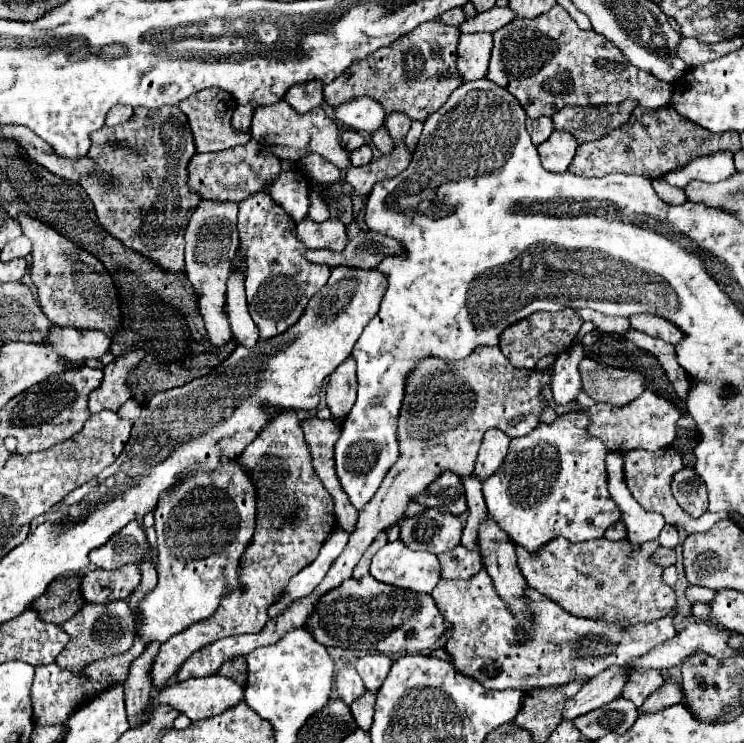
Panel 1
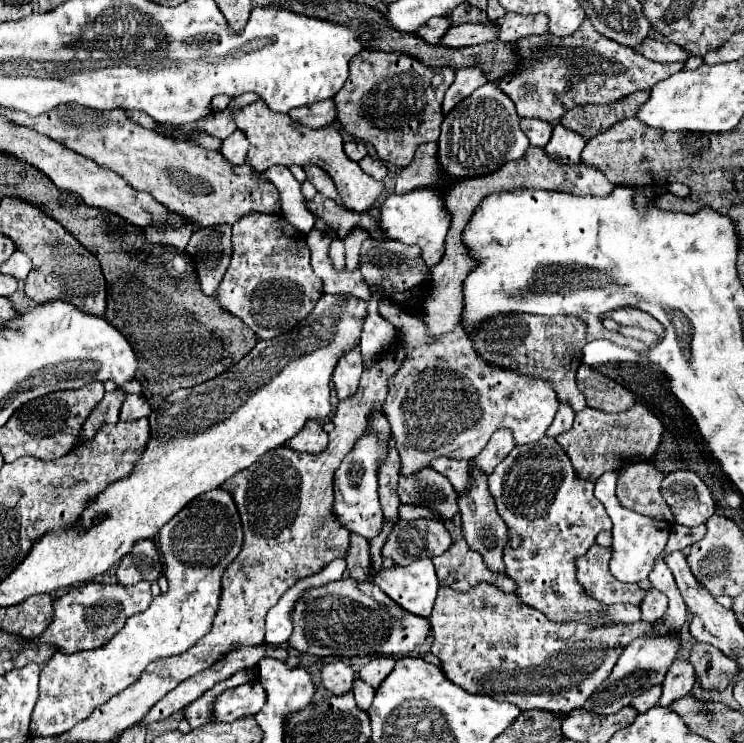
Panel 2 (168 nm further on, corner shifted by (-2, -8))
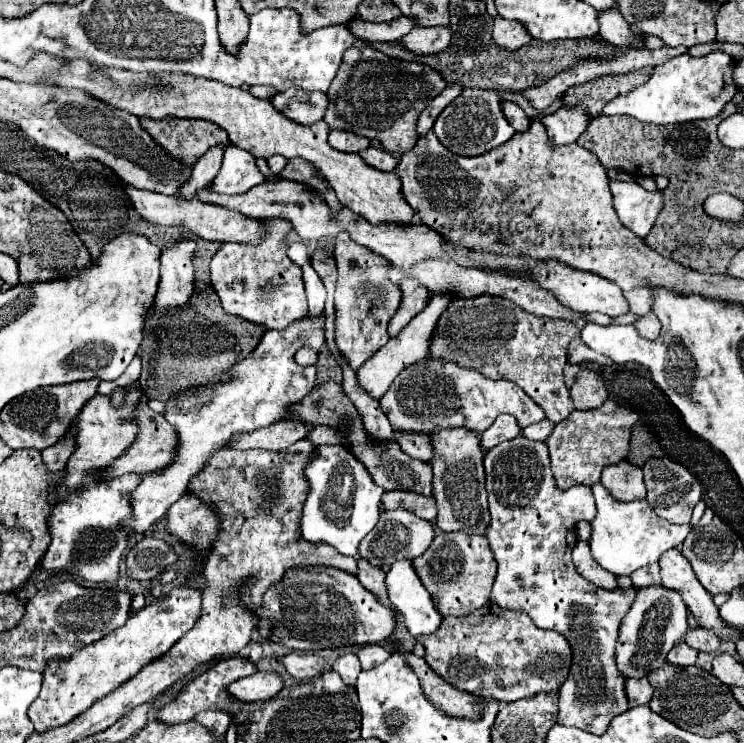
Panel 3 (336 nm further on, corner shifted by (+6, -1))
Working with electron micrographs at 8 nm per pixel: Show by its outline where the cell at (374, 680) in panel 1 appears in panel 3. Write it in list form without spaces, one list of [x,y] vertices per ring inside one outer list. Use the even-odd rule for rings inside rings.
[[[367,644],[367,646],[359,648],[357,656],[359,656],[359,660],[361,660],[361,668],[363,668],[363,670],[369,670],[369,668],[373,668],[373,666],[383,664],[383,662],[391,656],[391,652],[389,652],[385,646],[379,646],[379,644],[377,644],[377,646],[375,646],[375,644]]]

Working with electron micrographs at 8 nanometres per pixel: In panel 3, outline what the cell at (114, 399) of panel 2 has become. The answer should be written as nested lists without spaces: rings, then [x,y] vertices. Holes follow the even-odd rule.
[[[63,438],[61,442],[45,448],[41,452],[41,458],[43,458],[43,464],[47,466],[49,472],[59,472],[65,468],[67,464],[67,458],[71,456],[71,452],[75,450],[75,440],[71,438]]]

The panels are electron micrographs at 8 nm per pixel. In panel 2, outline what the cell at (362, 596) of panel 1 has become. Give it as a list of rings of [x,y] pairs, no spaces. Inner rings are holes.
[[[351,577],[307,591],[295,605],[293,625],[289,647],[317,657],[407,655],[423,645],[431,633],[429,619],[409,613],[371,581],[355,581]]]

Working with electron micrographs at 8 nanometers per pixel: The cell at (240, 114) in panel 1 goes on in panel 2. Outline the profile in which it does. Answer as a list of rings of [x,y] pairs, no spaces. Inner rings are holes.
[[[235,131],[231,133],[225,141],[223,141],[223,147],[221,147],[221,153],[225,159],[229,159],[231,163],[235,165],[241,165],[247,157],[247,149],[249,149],[249,139],[247,135],[243,135],[243,131]]]

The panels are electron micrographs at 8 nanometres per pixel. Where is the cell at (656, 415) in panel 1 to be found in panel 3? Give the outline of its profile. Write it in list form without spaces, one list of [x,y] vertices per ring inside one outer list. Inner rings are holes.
[[[607,400],[601,408],[595,410],[575,410],[559,426],[553,428],[551,436],[545,440],[549,448],[549,460],[555,476],[555,484],[561,490],[567,490],[575,484],[591,486],[599,480],[601,470],[609,464],[617,464],[629,454],[631,428],[639,420],[637,412],[617,406]]]

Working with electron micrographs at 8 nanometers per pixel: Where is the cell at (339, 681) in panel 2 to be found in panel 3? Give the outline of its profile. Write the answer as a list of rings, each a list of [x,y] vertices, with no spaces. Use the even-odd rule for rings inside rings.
[[[291,652],[291,654],[283,656],[283,666],[297,680],[311,680],[311,678],[319,676],[319,672],[325,670],[325,660],[315,654]]]

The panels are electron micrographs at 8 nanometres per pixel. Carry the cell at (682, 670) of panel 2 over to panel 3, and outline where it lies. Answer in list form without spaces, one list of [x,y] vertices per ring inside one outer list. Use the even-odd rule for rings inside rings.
[[[683,640],[679,644],[675,644],[675,648],[671,648],[671,652],[667,654],[667,662],[677,664],[677,666],[691,666],[697,660],[697,652],[695,648],[687,646]]]

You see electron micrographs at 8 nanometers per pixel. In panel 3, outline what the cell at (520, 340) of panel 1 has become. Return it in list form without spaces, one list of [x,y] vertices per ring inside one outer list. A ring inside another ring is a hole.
[[[477,296],[477,298],[457,298],[451,300],[443,316],[439,316],[439,324],[431,336],[431,346],[427,352],[429,360],[443,360],[459,364],[461,368],[473,368],[487,378],[507,378],[519,384],[543,410],[551,424],[563,422],[575,408],[573,400],[563,382],[563,366],[567,364],[567,346],[573,338],[579,336],[579,328],[569,320],[535,316],[513,302],[499,296]]]

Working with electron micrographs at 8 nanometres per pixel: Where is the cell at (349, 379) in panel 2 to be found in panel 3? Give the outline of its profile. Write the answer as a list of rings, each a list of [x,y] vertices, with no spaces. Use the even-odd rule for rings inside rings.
[[[337,236],[335,264],[339,270],[335,290],[335,342],[349,366],[359,370],[371,354],[387,344],[387,324],[401,304],[401,288],[389,280],[387,272],[391,270],[391,264],[385,256],[379,256],[373,250],[347,240],[347,236]]]

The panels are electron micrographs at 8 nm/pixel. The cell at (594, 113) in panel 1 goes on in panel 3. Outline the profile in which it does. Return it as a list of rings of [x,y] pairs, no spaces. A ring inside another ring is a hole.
[[[641,68],[635,72],[619,74],[619,76],[601,76],[599,80],[591,80],[587,84],[577,84],[575,88],[569,88],[565,92],[563,104],[567,106],[585,106],[591,116],[599,116],[603,106],[613,100],[619,94],[631,92],[631,88],[637,88],[645,84],[651,76],[653,68]]]

